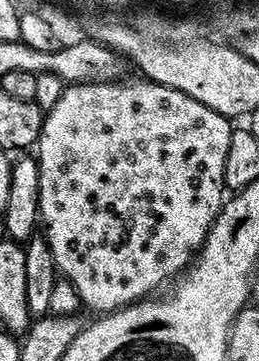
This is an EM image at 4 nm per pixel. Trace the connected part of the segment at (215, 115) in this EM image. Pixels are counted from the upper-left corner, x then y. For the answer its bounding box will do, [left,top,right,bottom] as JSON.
[36,76,231,312]

